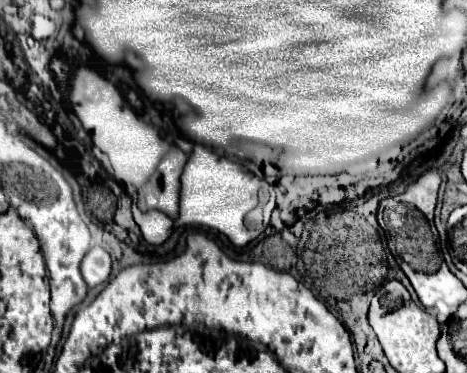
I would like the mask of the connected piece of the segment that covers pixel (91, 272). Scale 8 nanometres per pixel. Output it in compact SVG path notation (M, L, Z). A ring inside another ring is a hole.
M93 246L87 252L87 256L83 258L81 274L83 274L83 280L87 282L89 288L95 288L95 286L103 284L109 278L109 274L111 274L109 252L103 250L101 246Z

